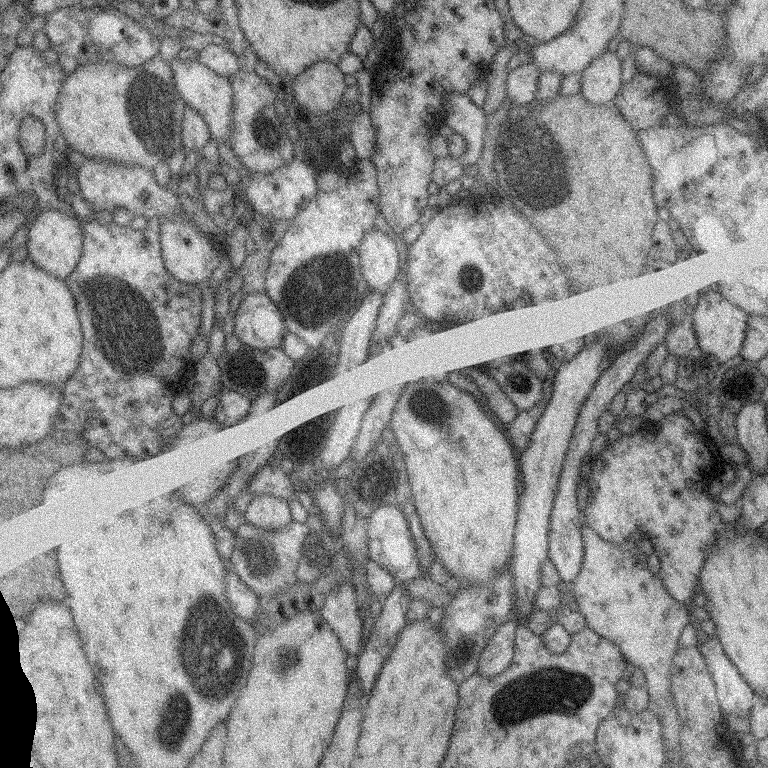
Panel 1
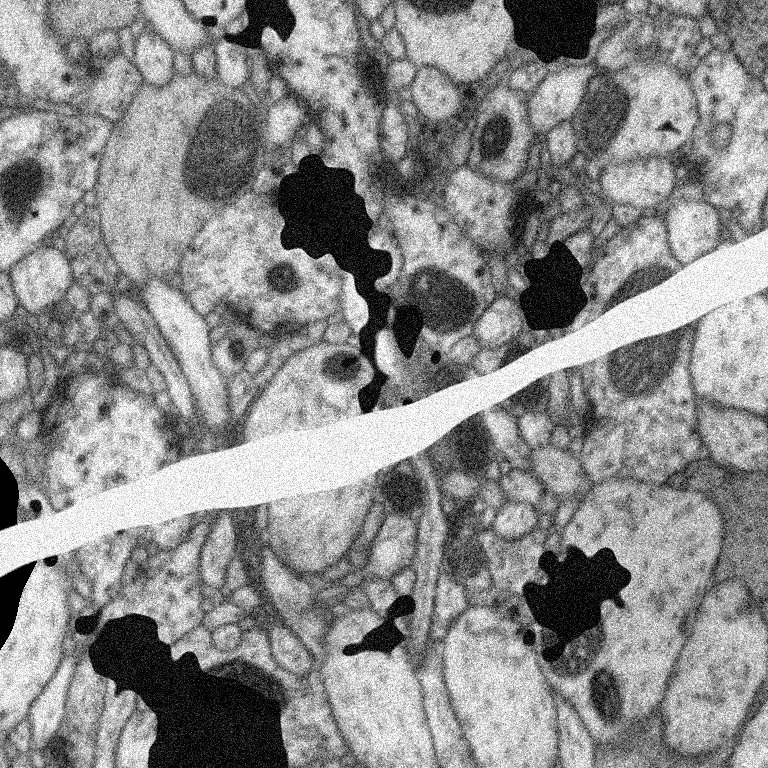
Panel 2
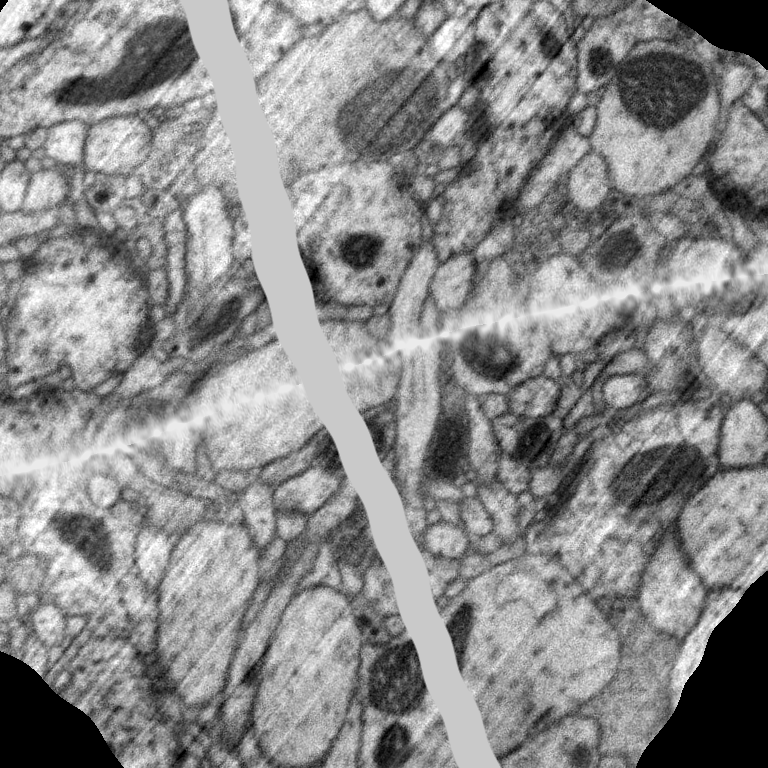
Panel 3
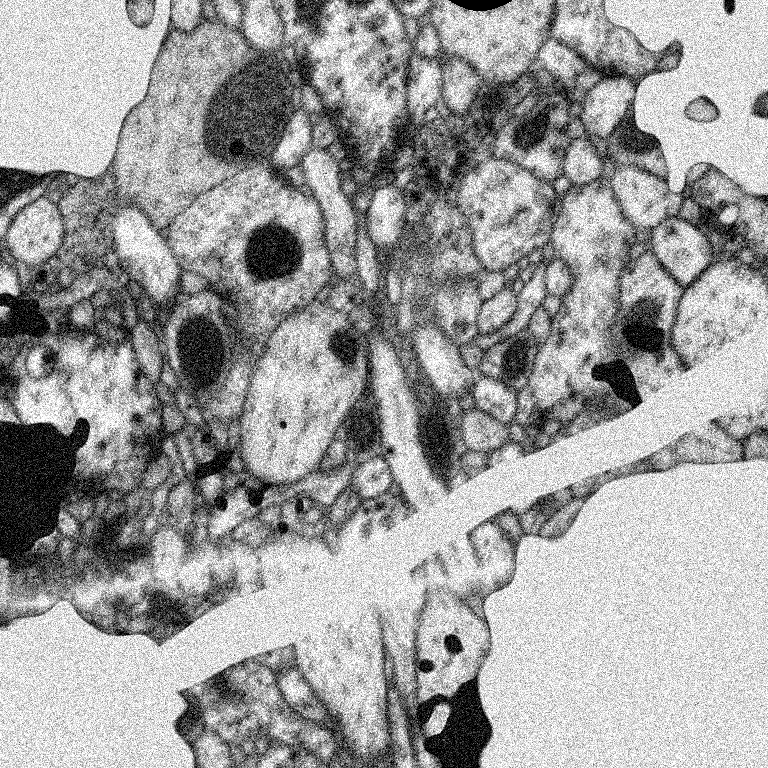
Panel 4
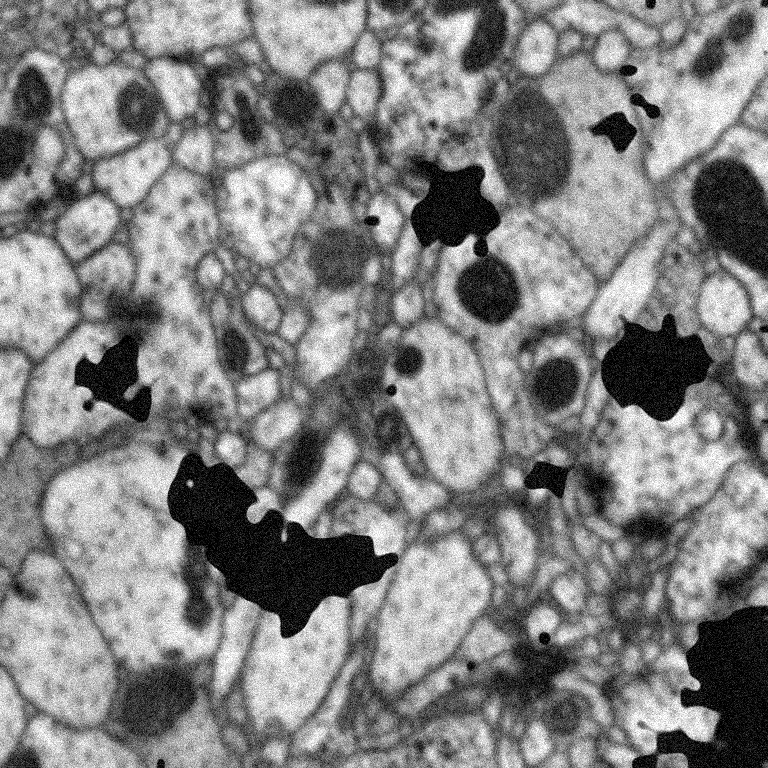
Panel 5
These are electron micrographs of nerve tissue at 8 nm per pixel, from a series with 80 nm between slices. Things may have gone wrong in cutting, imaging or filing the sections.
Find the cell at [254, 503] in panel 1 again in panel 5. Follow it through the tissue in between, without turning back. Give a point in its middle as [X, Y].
[260, 509]

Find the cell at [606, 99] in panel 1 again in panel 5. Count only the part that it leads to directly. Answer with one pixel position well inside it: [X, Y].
[612, 48]

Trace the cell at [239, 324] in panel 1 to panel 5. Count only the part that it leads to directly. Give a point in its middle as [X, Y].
[260, 307]

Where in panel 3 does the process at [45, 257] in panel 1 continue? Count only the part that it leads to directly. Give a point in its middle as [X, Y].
[747, 432]

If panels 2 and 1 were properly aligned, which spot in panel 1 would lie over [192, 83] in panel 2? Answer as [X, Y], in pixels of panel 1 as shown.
[565, 95]

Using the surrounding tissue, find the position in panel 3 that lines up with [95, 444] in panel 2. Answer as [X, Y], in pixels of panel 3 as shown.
[73, 301]

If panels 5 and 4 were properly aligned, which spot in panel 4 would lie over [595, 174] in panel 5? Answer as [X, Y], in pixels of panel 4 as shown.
[181, 126]

